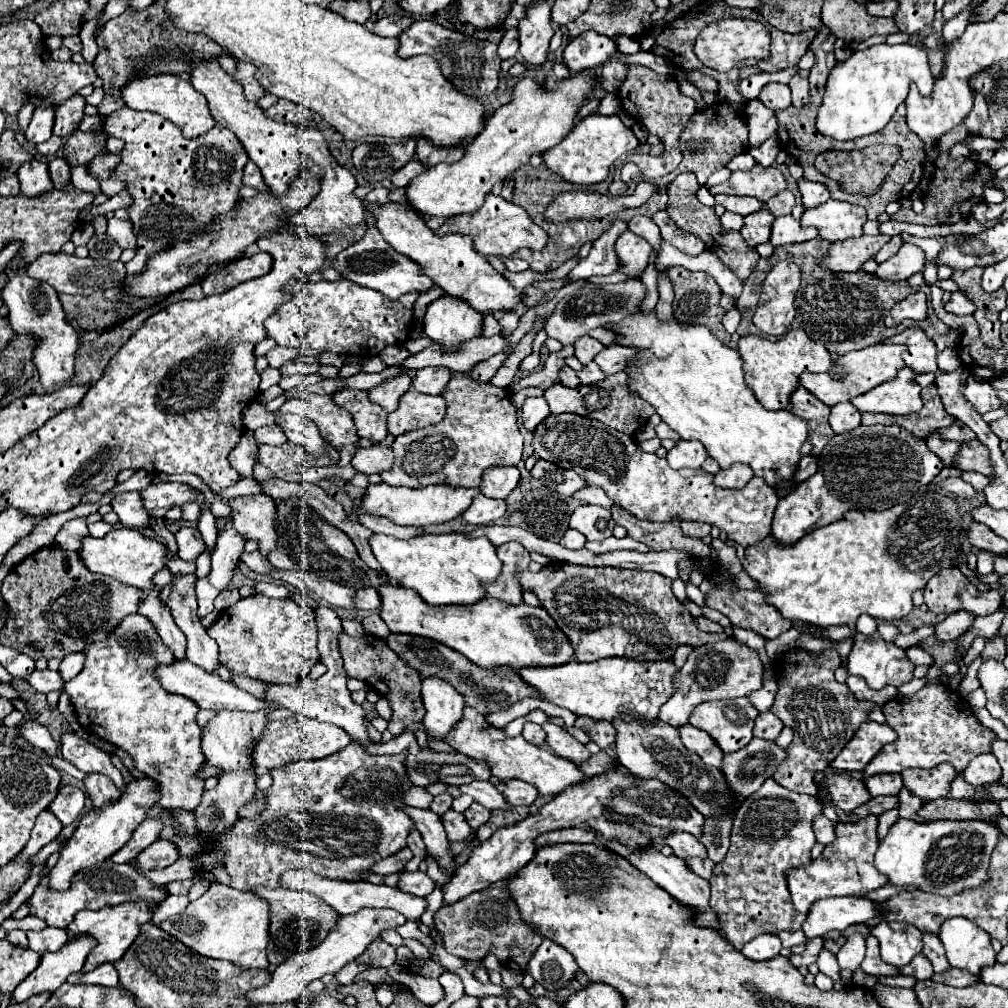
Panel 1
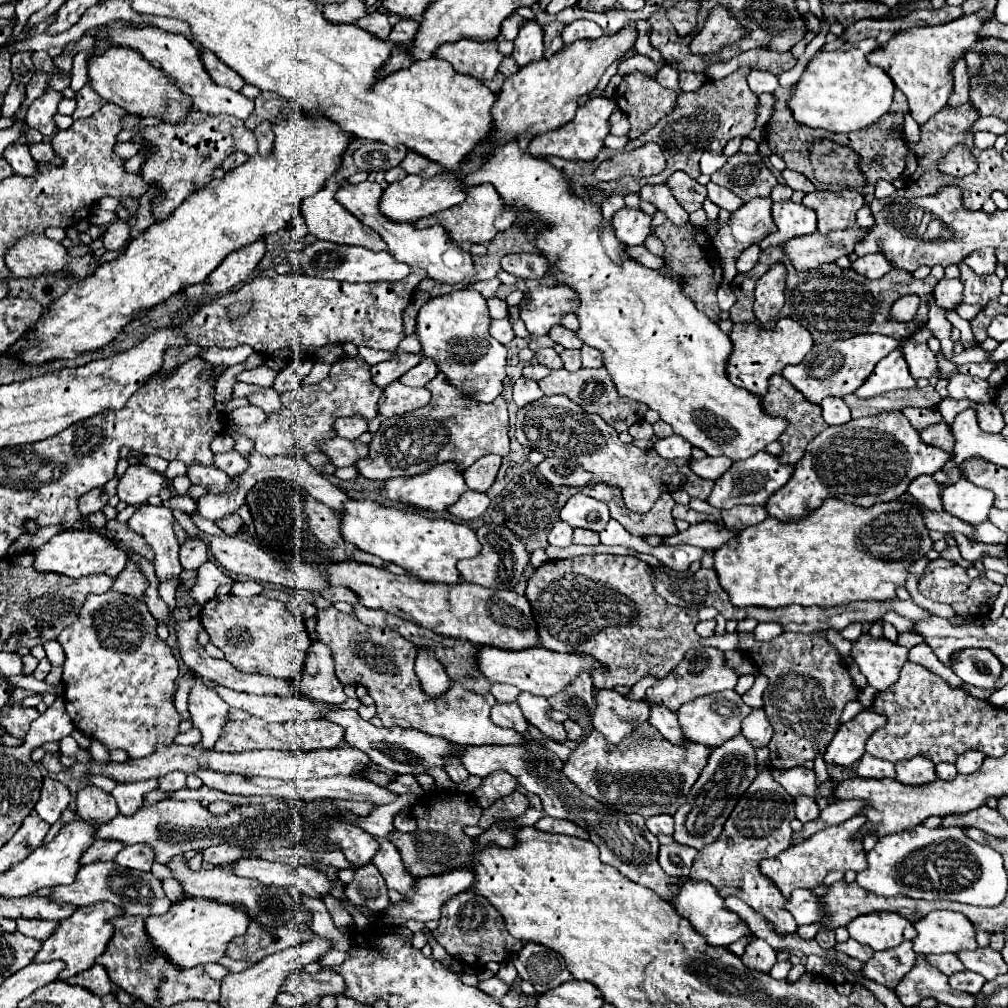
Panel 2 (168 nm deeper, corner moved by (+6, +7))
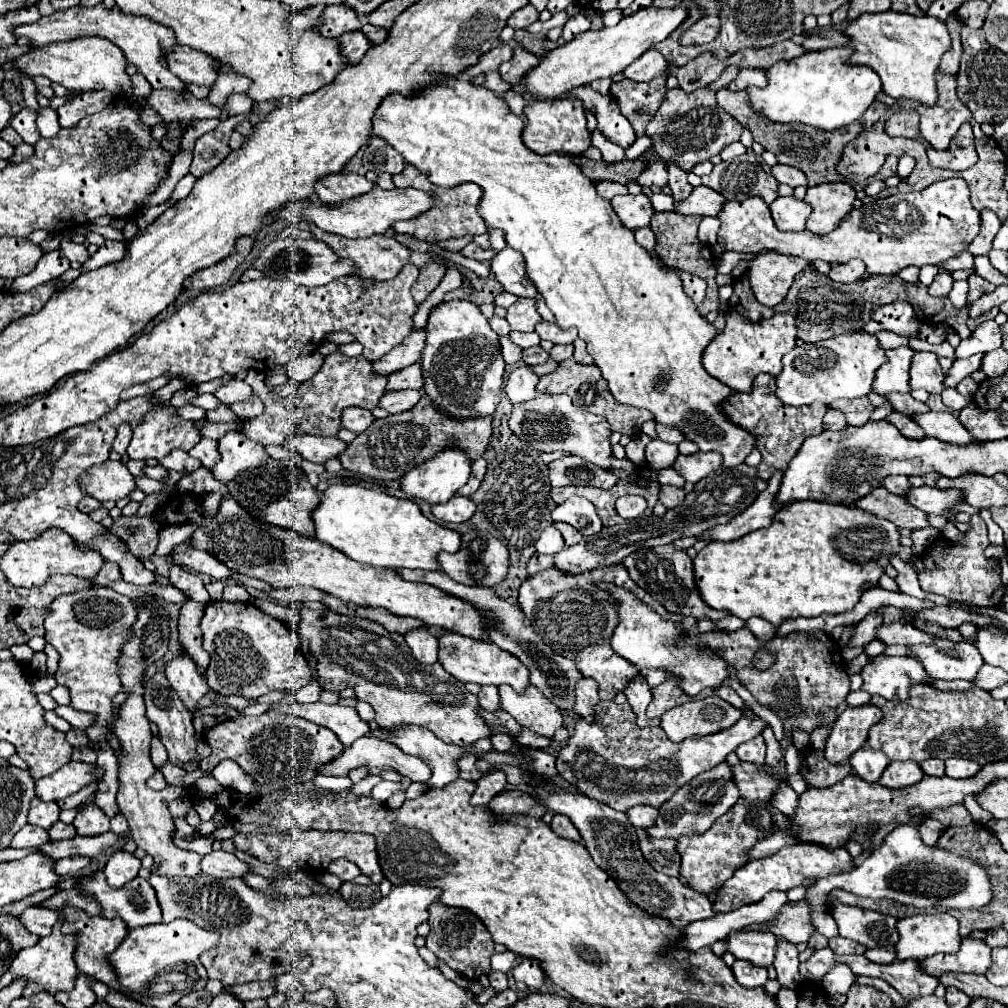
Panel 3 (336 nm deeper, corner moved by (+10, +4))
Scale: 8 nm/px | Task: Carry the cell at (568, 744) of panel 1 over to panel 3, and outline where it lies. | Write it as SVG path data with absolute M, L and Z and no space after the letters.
M501 684L499 696L505 712L509 712L521 726L531 728L545 738L553 738L555 730L563 724L561 710L553 706L553 702L547 702L541 690L537 690L533 684L525 688L525 694L517 694L511 686Z

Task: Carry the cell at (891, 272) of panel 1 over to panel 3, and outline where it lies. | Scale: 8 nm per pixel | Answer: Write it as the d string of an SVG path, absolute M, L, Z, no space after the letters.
M849 260L845 264L833 266L827 276L833 278L833 282L841 282L841 284L857 282L857 280L861 280L865 276L865 264L861 260Z

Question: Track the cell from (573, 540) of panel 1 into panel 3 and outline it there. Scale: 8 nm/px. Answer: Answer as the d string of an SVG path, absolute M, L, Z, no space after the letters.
M549 526L549 528L543 530L543 534L535 542L535 546L537 546L537 552L553 556L553 554L557 554L557 552L561 552L565 548L565 542L561 538L561 532L555 526Z

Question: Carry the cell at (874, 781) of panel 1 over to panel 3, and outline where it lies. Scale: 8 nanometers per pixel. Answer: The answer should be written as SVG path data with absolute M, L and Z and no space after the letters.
M863 746L849 758L849 762L851 762L851 766L859 778L863 778L867 782L877 782L891 760L887 758L885 752Z

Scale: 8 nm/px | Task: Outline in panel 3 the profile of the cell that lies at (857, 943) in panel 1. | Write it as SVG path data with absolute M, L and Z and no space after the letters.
M909 824L897 826L893 832L885 836L881 848L869 854L857 868L835 874L829 878L817 880L805 894L803 900L811 904L813 910L813 926L827 938L839 936L837 925L829 914L823 910L827 894L831 890L845 890L863 898L887 898L899 904L927 908L927 906L943 906L943 908L981 908L991 900L991 884L989 874L983 866L971 862L965 856L957 856L937 846L925 846L919 838L919 830Z

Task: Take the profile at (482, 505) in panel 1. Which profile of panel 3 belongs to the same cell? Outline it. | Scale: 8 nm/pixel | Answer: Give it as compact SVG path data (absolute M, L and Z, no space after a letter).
M455 494L453 498L449 498L447 504L433 504L431 512L433 512L435 518L439 518L443 522L459 524L459 522L465 522L465 520L469 520L473 516L475 504L469 498Z

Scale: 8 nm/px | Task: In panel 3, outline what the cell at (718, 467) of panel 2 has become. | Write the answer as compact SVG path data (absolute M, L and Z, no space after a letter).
M697 452L691 456L677 456L673 468L687 480L687 482L699 482L709 472L717 470L721 466L721 454L719 452Z

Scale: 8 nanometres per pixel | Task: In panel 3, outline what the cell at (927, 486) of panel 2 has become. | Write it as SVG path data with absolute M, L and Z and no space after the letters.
M893 476L893 478L885 478L885 482L881 482L881 486L885 486L889 492L893 492L893 494L905 494L909 488L911 488L911 484L909 484L909 480L905 478L905 476Z

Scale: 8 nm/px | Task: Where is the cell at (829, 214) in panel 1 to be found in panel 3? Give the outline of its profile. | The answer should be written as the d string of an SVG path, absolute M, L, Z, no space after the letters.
M825 182L807 188L805 202L813 206L805 228L813 234L831 232L843 216L851 210L855 200L855 190L849 182Z

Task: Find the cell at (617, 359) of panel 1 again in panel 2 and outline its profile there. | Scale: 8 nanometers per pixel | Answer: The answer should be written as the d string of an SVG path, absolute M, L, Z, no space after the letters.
M583 345L581 347L581 359L583 359L583 367L593 367L593 369L599 369L603 365L603 359L601 359L601 353L593 347L587 347Z

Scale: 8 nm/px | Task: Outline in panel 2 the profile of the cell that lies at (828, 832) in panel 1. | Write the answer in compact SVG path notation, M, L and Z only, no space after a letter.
M801 795L801 797L795 799L795 815L797 815L797 819L801 823L809 823L809 821L817 819L817 813L821 813L821 809L817 807L815 799L805 797L805 795Z

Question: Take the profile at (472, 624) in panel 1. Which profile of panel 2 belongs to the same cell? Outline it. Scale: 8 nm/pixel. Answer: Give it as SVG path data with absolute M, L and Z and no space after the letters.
M343 561L325 569L331 585L353 589L361 603L369 609L381 609L389 615L409 619L421 627L437 631L451 639L471 641L473 645L491 645L505 651L523 651L539 645L537 623L525 595L497 589L469 585L465 581L445 587L441 583L421 583L409 575L393 575L385 569L371 567L357 561Z

